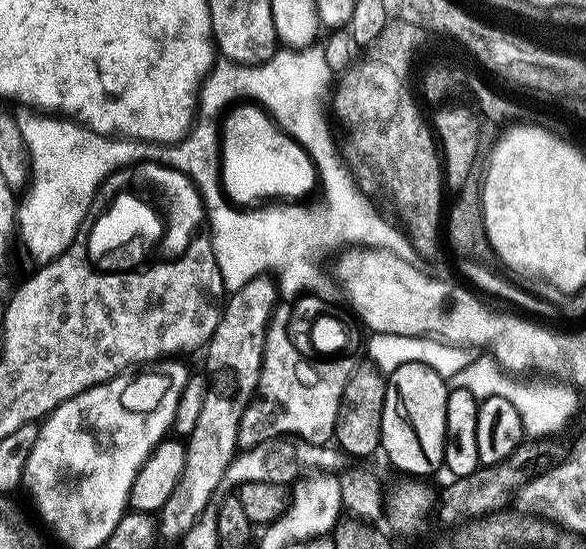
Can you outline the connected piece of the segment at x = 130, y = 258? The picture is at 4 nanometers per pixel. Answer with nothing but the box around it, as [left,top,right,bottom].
[85,192,164,272]

